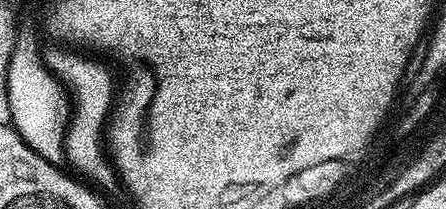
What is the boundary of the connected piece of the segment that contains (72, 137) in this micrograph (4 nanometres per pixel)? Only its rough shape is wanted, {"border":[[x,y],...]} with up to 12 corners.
{"border":[[40,48],[71,100],[65,159],[103,190],[119,176],[103,146],[114,68],[89,53]]}

